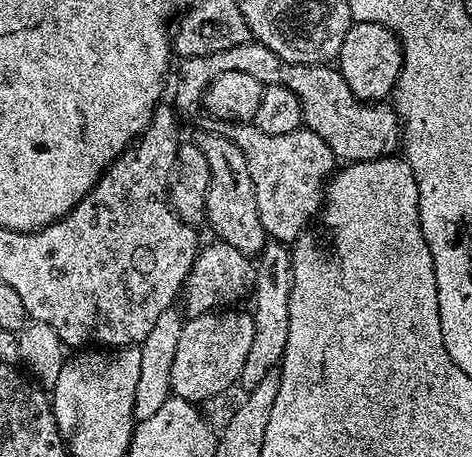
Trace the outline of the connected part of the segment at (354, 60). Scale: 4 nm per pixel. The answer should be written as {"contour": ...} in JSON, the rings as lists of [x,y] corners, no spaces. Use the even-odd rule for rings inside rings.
{"contour":[[[358,21],[350,25],[343,35],[343,47],[339,47],[335,58],[347,87],[361,101],[381,103],[392,94],[403,67],[401,40],[387,27],[379,23]]]}

